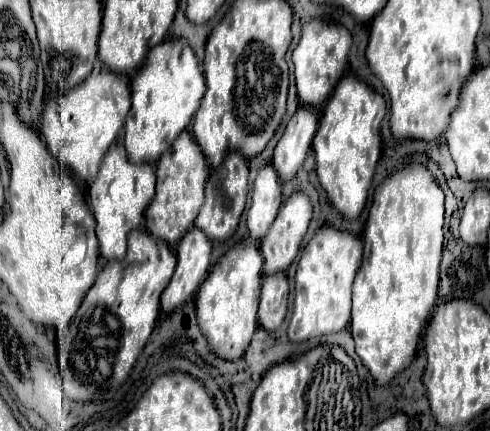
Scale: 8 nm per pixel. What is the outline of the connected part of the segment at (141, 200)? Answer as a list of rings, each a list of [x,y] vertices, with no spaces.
[[[113,146],[105,154],[101,162],[101,170],[97,180],[89,188],[89,206],[97,220],[97,238],[99,250],[105,260],[121,260],[127,252],[127,236],[131,230],[139,228],[143,220],[143,212],[149,206],[155,194],[155,168],[153,166],[137,166],[127,160],[125,148]]]

